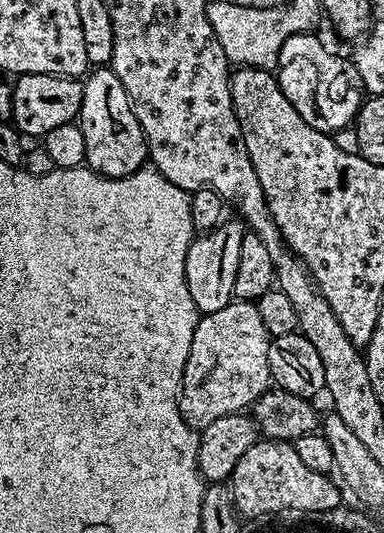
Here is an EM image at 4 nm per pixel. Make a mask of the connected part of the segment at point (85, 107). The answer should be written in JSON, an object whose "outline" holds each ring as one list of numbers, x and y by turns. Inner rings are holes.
{"outline":[[101,66,90,71,84,77,81,89,83,102,79,125,86,146,84,163,100,176,111,178,130,176,146,167,149,148,145,145,145,135,139,126,139,118,135,118,131,110,127,90,123,90,123,82,119,82,112,67]]}

